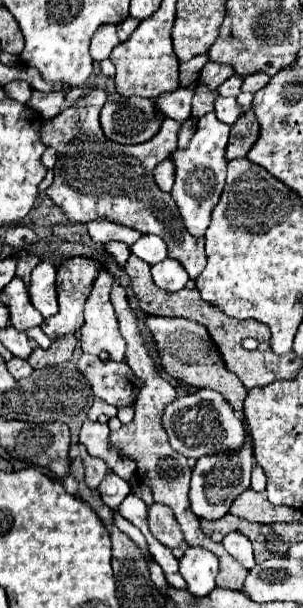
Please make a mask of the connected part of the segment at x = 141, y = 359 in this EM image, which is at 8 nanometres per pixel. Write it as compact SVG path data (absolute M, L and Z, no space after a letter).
M114 283L112 291L110 291L110 301L112 301L112 307L114 307L114 313L116 313L116 319L118 319L118 325L120 325L120 335L124 337L126 341L126 363L132 367L134 375L138 375L142 381L144 381L144 387L138 395L138 403L136 403L136 409L134 409L134 419L128 423L128 425L122 425L118 431L112 431L110 433L110 443L118 449L122 449L126 455L130 455L130 459L134 459L138 463L138 481L146 483L152 493L154 493L154 501L156 503L164 503L168 505L172 511L174 511L174 517L176 521L180 523L182 527L182 533L184 533L184 539L188 545L194 545L194 547L202 547L202 549L208 549L212 551L218 561L220 561L220 573L218 573L218 579L216 579L216 585L222 587L222 589L236 589L240 591L242 585L244 585L244 579L246 579L246 569L232 557L226 553L226 549L222 547L222 543L214 543L202 529L200 529L200 519L192 513L190 509L190 503L188 503L188 489L190 489L190 467L186 465L186 457L178 455L178 451L174 451L164 435L164 429L160 427L160 419L162 419L162 411L164 407L176 397L176 391L174 387L162 379L154 367L154 361L150 359L148 355L148 349L138 333L138 321L128 305L128 297L126 297L126 291L122 285Z

